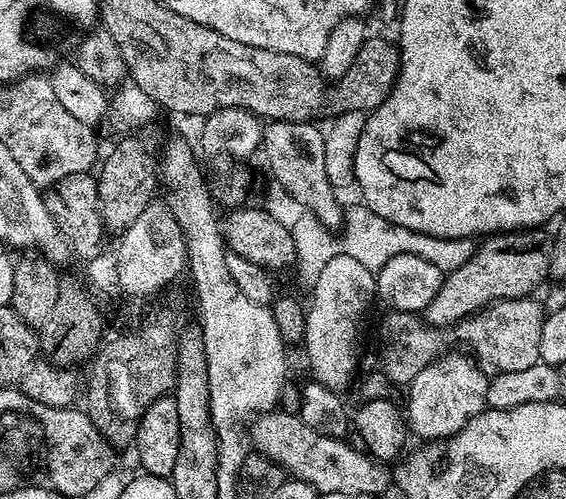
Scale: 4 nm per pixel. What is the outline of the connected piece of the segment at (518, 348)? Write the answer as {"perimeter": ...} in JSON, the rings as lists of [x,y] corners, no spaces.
{"perimeter":[[[518,297],[513,301],[497,301],[486,309],[470,316],[454,326],[453,333],[459,341],[464,341],[471,350],[479,370],[488,375],[524,371],[541,360],[541,329],[545,309],[531,297]]]}

